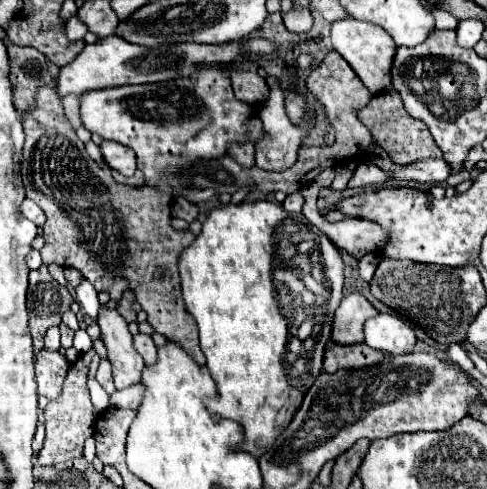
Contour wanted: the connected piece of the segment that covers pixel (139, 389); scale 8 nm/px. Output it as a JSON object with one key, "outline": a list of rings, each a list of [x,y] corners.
{"outline":[[[137,383],[133,387],[127,387],[123,391],[115,391],[111,397],[109,397],[109,405],[111,407],[117,407],[117,409],[137,409],[141,405],[141,399],[143,399],[143,385]]]}

